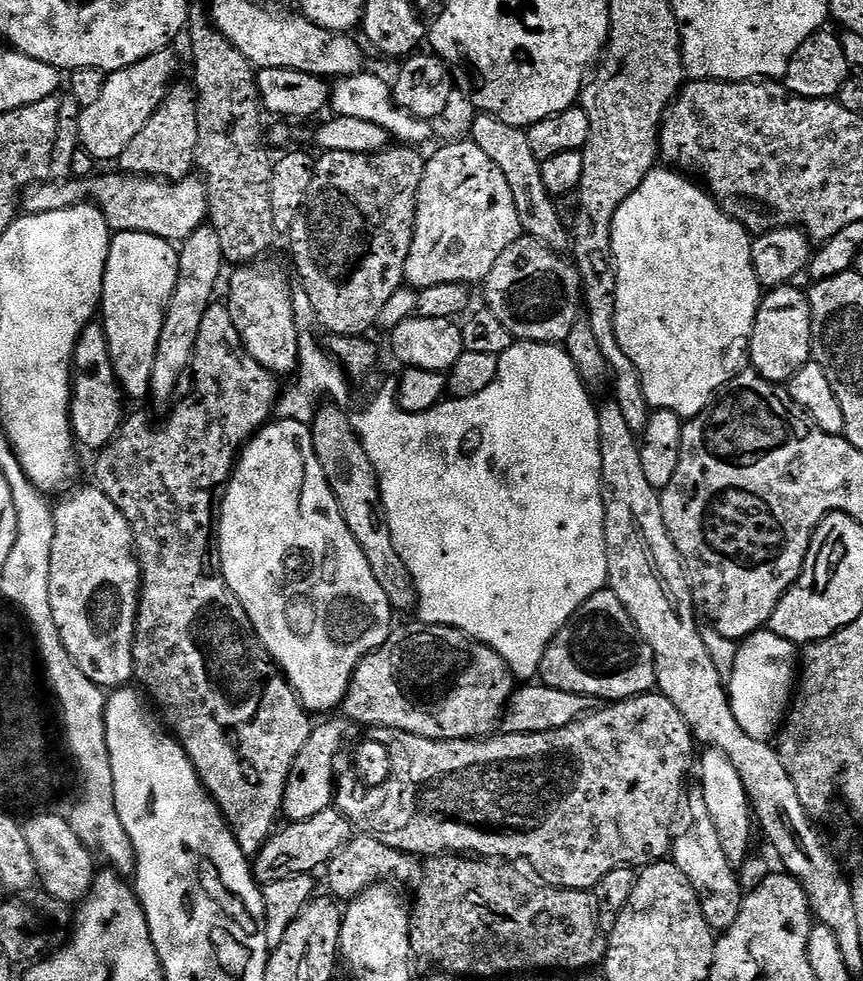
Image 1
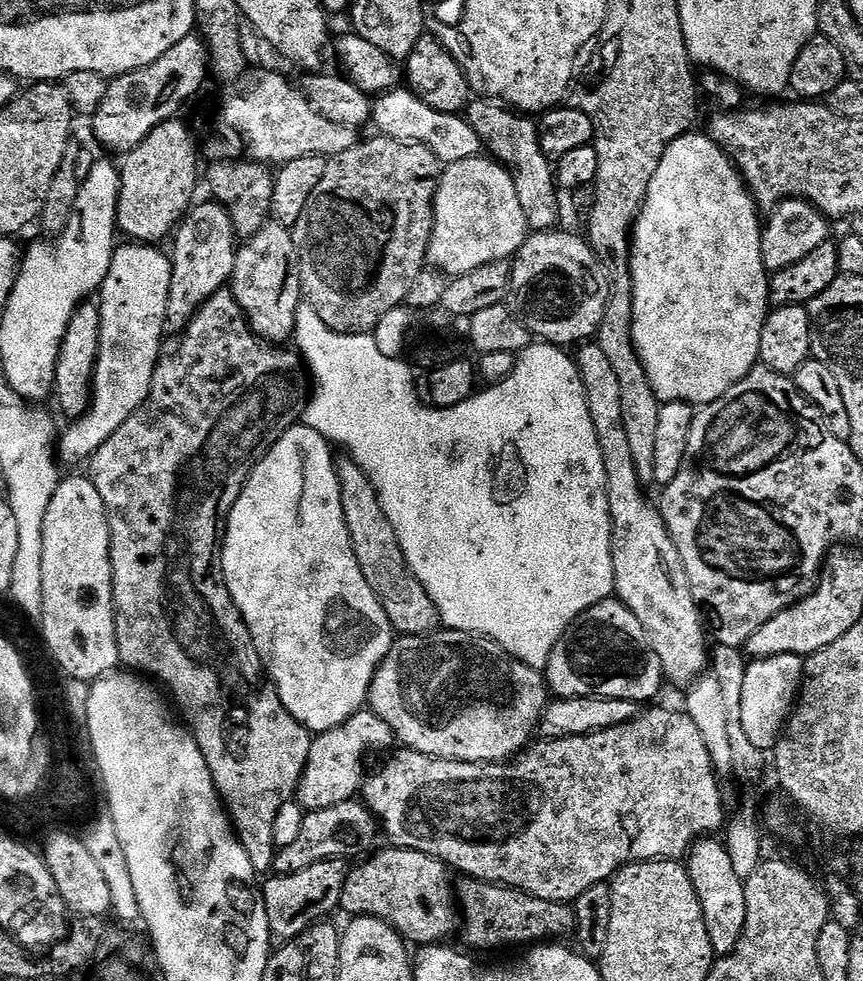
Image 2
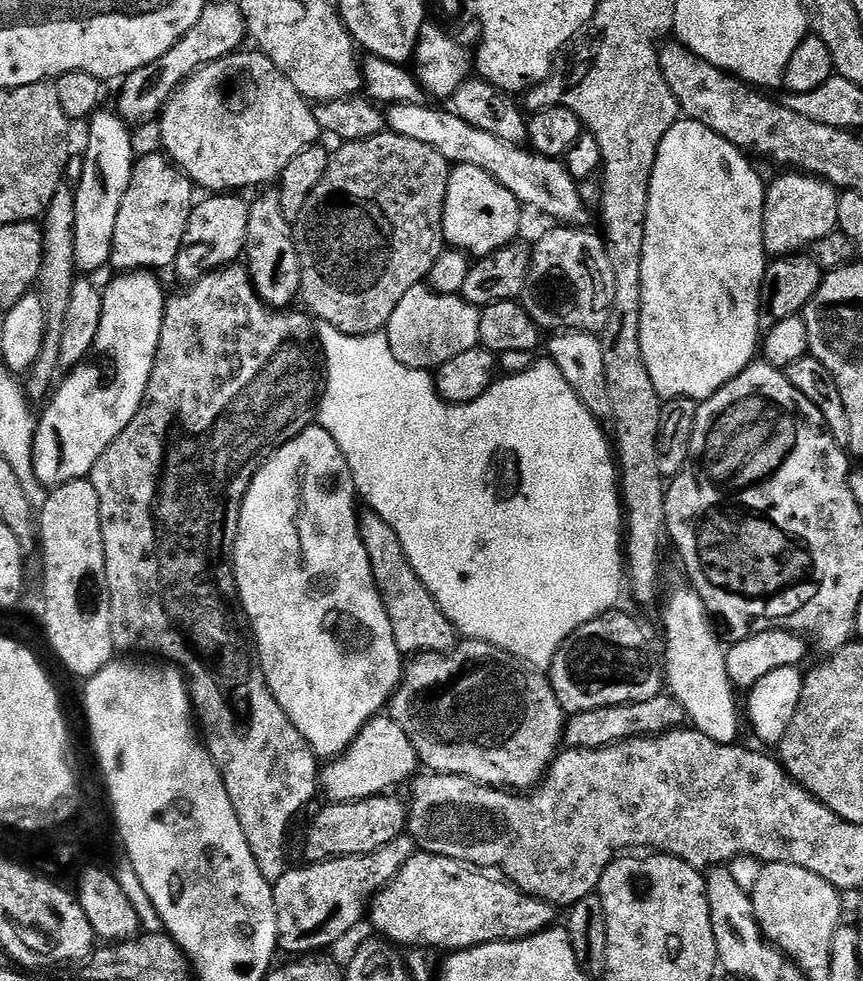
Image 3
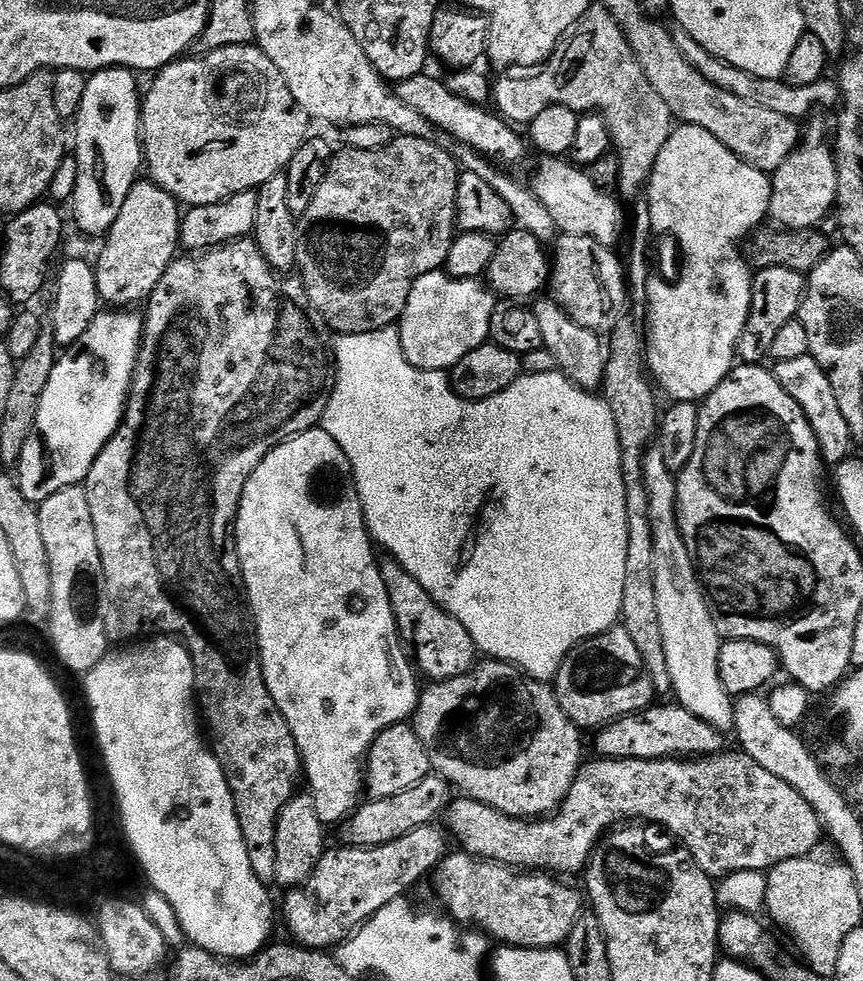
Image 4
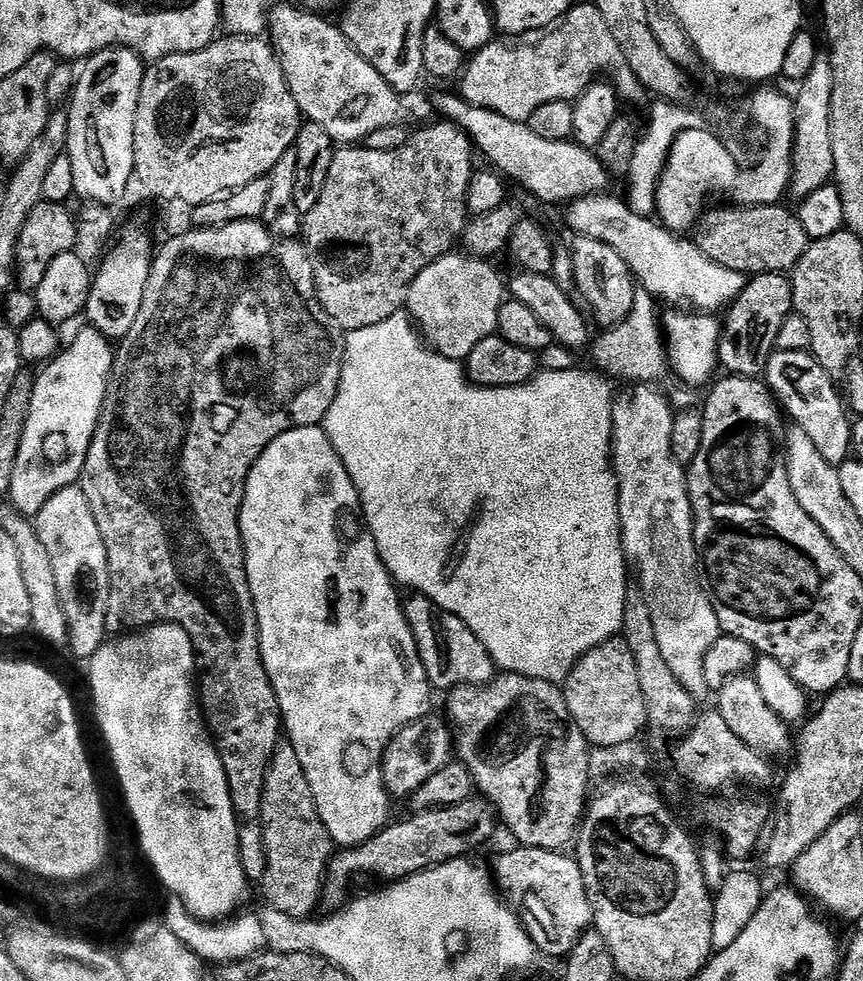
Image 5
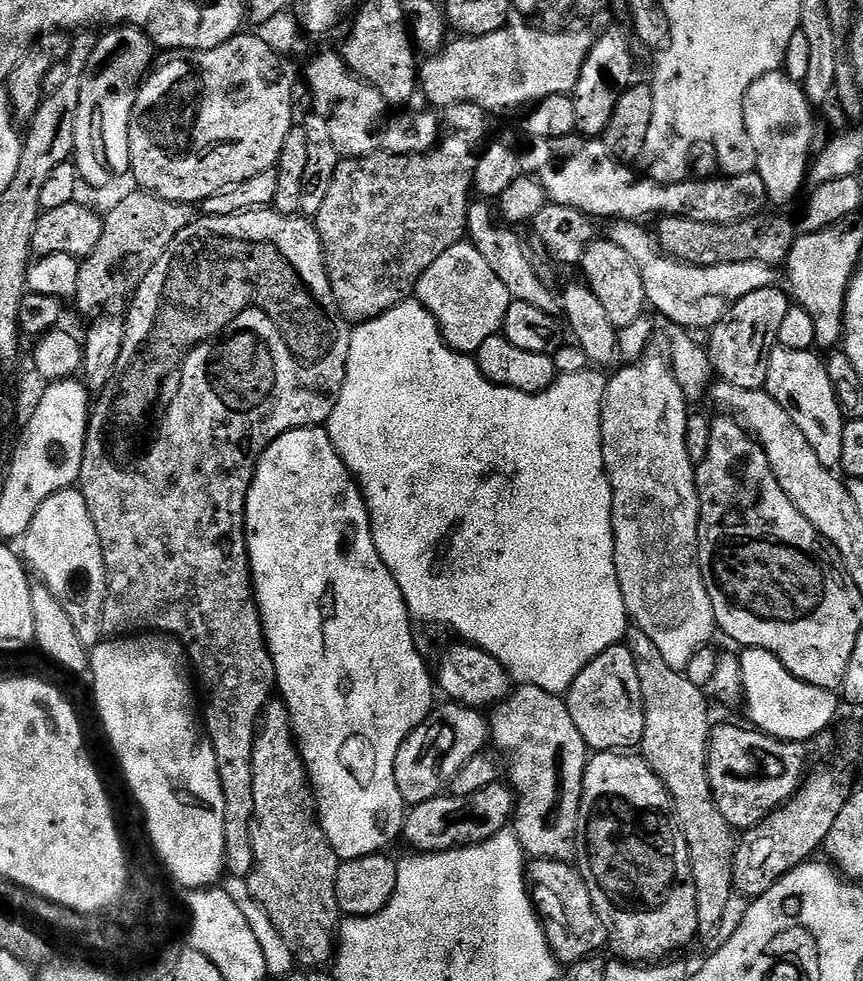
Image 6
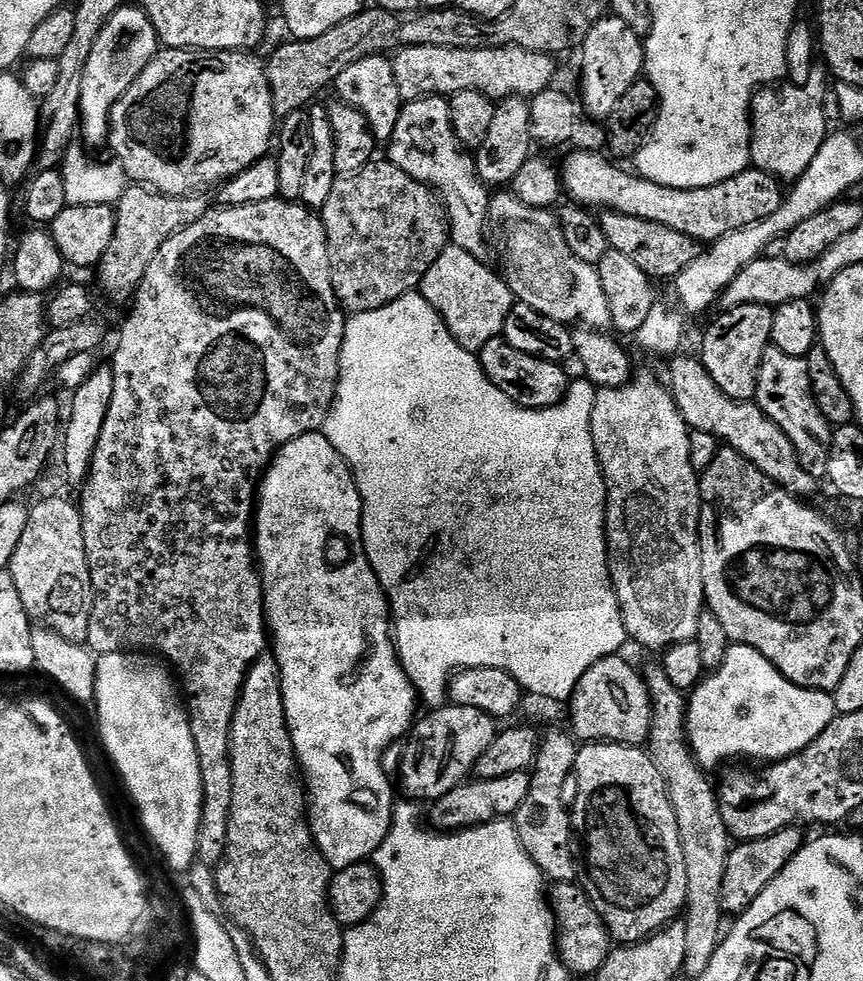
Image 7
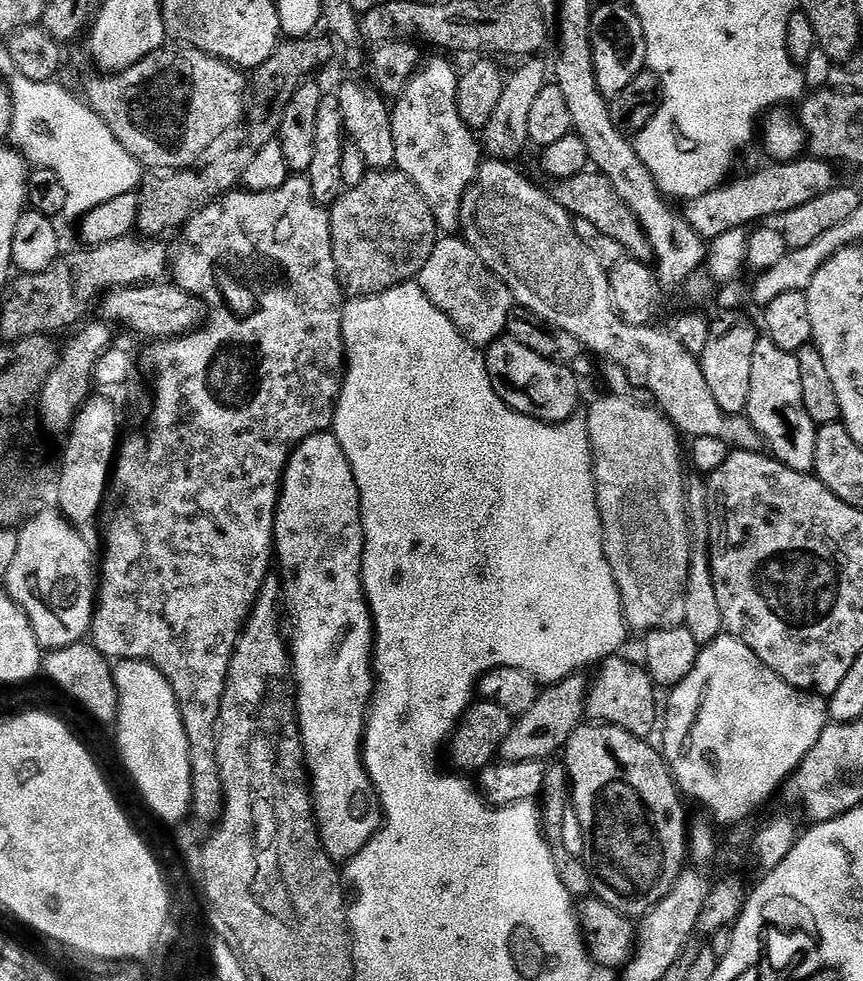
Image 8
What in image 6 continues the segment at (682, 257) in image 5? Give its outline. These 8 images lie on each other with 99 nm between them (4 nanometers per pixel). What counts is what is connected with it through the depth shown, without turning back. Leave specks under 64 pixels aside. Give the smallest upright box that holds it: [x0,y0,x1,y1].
[610,220,777,330]

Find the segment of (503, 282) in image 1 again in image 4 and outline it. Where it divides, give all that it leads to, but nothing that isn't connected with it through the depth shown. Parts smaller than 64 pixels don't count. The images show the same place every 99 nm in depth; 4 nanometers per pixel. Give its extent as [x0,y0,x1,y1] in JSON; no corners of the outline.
[550,234,626,334]

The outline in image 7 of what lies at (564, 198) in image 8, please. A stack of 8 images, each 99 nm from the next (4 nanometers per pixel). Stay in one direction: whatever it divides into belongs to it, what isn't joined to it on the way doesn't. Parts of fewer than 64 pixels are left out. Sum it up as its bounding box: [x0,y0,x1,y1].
[598,210,702,282]

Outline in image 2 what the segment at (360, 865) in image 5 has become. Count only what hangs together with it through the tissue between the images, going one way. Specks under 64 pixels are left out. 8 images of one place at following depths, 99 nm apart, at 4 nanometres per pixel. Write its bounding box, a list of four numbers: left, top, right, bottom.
[262,860,349,942]

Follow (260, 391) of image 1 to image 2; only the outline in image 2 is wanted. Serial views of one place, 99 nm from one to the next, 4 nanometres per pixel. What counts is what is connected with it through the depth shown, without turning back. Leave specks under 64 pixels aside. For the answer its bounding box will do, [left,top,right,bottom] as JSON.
[90,290,314,874]

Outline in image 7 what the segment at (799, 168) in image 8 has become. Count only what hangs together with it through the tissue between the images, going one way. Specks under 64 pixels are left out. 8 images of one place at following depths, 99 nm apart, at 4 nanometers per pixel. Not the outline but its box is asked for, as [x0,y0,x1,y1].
[562,152,786,242]

